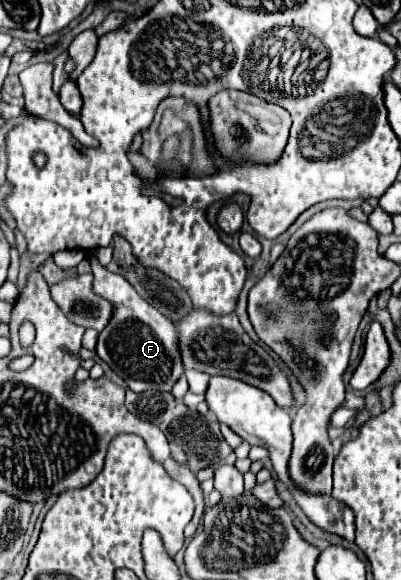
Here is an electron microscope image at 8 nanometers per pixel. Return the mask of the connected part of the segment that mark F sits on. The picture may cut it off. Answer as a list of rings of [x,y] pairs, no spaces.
[[[87,251],[87,259],[91,261],[91,269],[95,279],[93,279],[93,289],[99,297],[111,301],[115,305],[115,313],[111,315],[111,321],[107,323],[107,327],[99,333],[99,341],[97,341],[97,355],[129,385],[131,391],[135,393],[143,393],[143,391],[171,391],[171,387],[175,385],[175,381],[183,375],[183,363],[181,363],[181,353],[179,353],[179,331],[177,325],[173,325],[173,321],[169,321],[167,317],[163,317],[153,305],[149,305],[147,301],[143,301],[143,297],[139,297],[139,293],[135,291],[132,285],[119,274],[112,273],[105,269],[103,265],[99,265],[97,257],[93,251]]]

